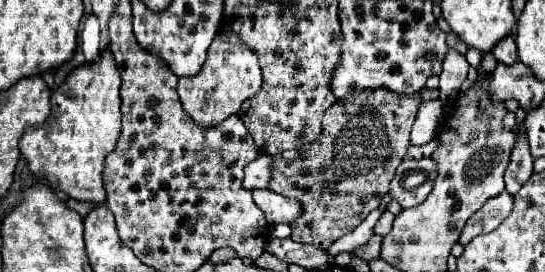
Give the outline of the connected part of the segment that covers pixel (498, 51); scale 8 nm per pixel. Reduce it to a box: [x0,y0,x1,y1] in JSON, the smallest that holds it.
[492,34,518,64]

